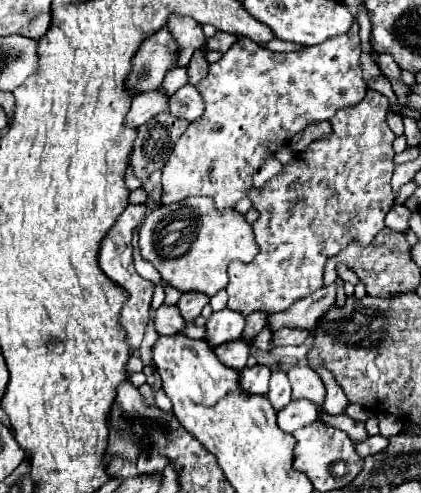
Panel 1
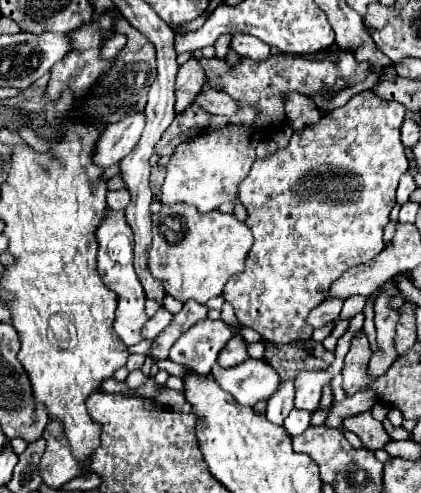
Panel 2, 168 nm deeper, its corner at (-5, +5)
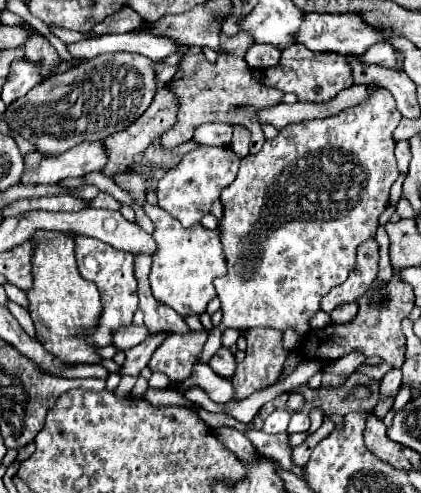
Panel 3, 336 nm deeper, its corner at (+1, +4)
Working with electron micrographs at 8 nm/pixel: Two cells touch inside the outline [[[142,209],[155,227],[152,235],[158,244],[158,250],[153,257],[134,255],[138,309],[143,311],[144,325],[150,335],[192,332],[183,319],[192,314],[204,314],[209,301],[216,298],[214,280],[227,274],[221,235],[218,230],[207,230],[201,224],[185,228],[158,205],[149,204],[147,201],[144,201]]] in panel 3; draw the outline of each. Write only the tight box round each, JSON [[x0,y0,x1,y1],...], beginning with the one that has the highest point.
[[142,201,227,318],[134,255,192,335]]

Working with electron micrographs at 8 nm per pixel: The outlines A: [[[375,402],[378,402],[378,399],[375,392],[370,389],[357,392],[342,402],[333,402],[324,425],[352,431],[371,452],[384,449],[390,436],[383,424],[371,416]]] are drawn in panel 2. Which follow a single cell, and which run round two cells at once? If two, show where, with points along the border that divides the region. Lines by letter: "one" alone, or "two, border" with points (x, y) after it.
A: two, border (370, 410), (363, 410), (347, 416), (341, 422), (342, 427)

